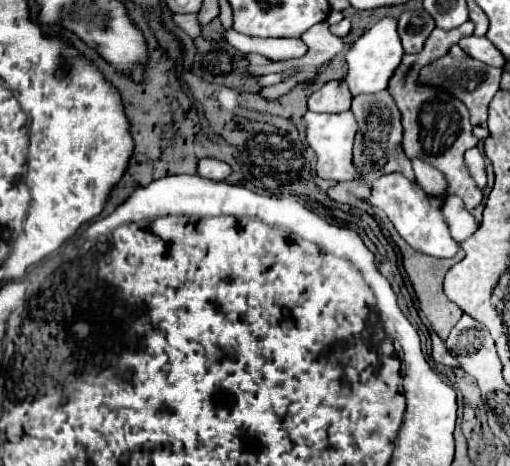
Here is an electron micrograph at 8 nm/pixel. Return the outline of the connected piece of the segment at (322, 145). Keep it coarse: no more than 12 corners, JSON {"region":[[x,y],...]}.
{"region":[[308,110],[306,140],[324,180],[360,180],[356,118]]}

